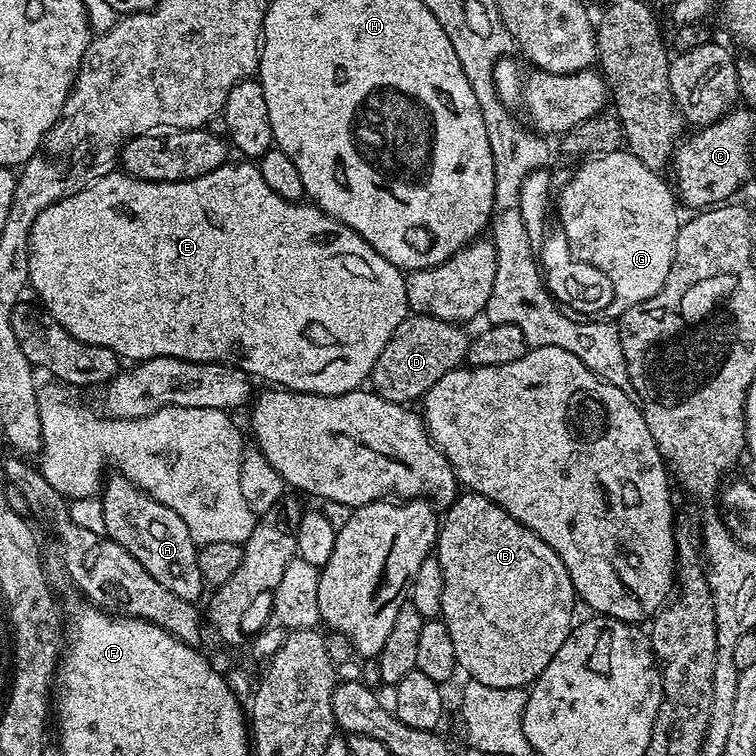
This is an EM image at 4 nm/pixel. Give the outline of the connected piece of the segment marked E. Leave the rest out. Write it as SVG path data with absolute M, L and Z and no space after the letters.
M226 162L218 170L210 170L210 174L202 174L202 178L178 182L139 180L123 170L113 170L78 194L46 206L46 210L34 218L34 226L30 230L28 283L31 291L36 291L35 299L66 331L74 334L74 338L94 346L106 346L128 362L165 356L203 364L233 364L257 381L269 380L272 383L269 385L289 392L341 396L357 391L363 385L360 383L363 380L365 383L371 377L374 362L378 362L378 354L382 354L394 330L398 330L398 326L410 315L406 302L405 273L386 262L386 258L382 258L382 254L378 254L378 250L374 250L366 238L315 204L287 200L274 194L274 190L266 186L255 163L232 163Z

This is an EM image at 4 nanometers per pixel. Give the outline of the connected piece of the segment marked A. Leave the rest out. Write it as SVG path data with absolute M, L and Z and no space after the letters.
M110 476L102 484L104 535L118 542L118 546L122 546L122 550L126 550L130 558L135 558L142 565L142 570L146 570L146 574L154 578L154 582L166 586L166 590L178 594L178 598L199 601L199 596L205 595L206 585L198 566L198 544L190 538L186 522L182 522L182 518L178 518L178 514L174 514L170 506L162 506L162 502L145 494L125 476Z

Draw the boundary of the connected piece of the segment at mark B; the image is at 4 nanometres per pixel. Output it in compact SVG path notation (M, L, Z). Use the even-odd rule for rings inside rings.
M465 491L457 495L447 505L442 523L436 534L434 555L442 566L442 610L440 616L450 630L454 641L454 654L457 665L469 673L471 679L482 682L491 688L524 688L537 680L550 666L550 658L558 654L562 642L572 633L574 619L572 611L578 605L578 597L570 582L570 574L538 538L522 522L518 522L502 506L477 492Z

